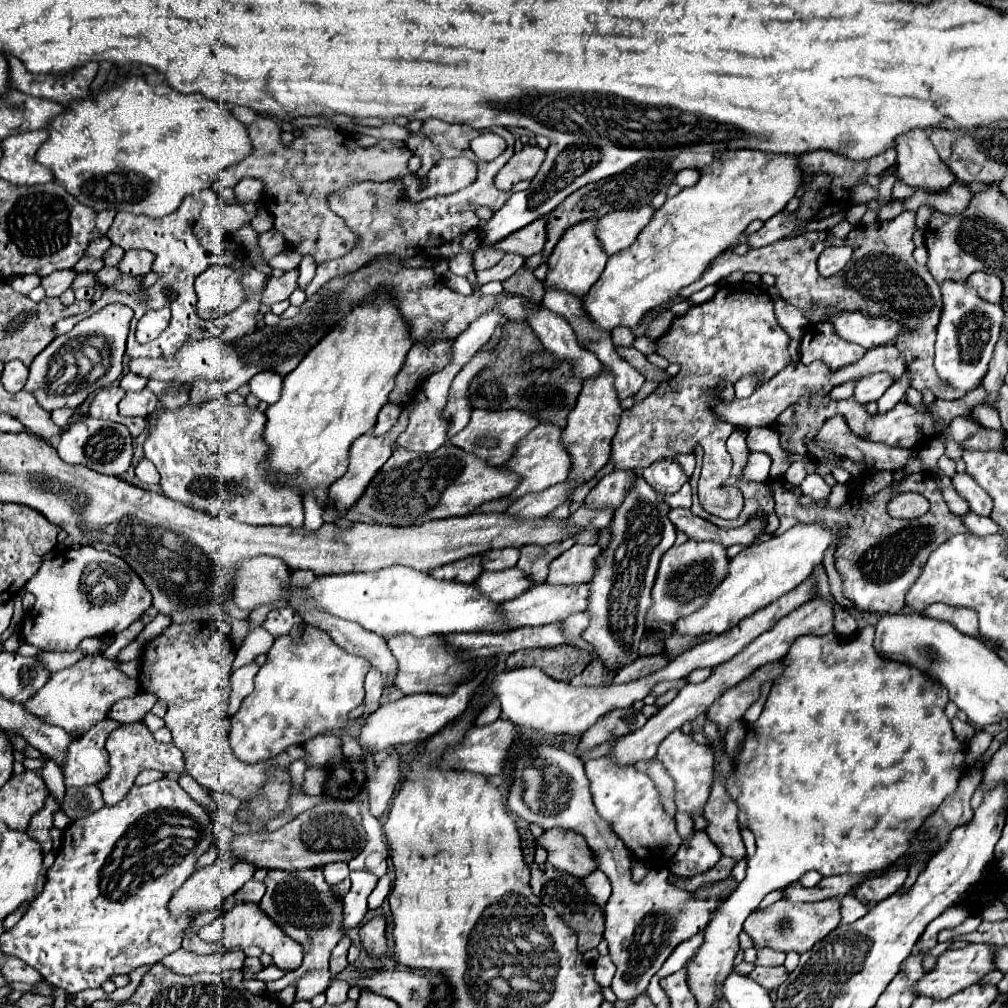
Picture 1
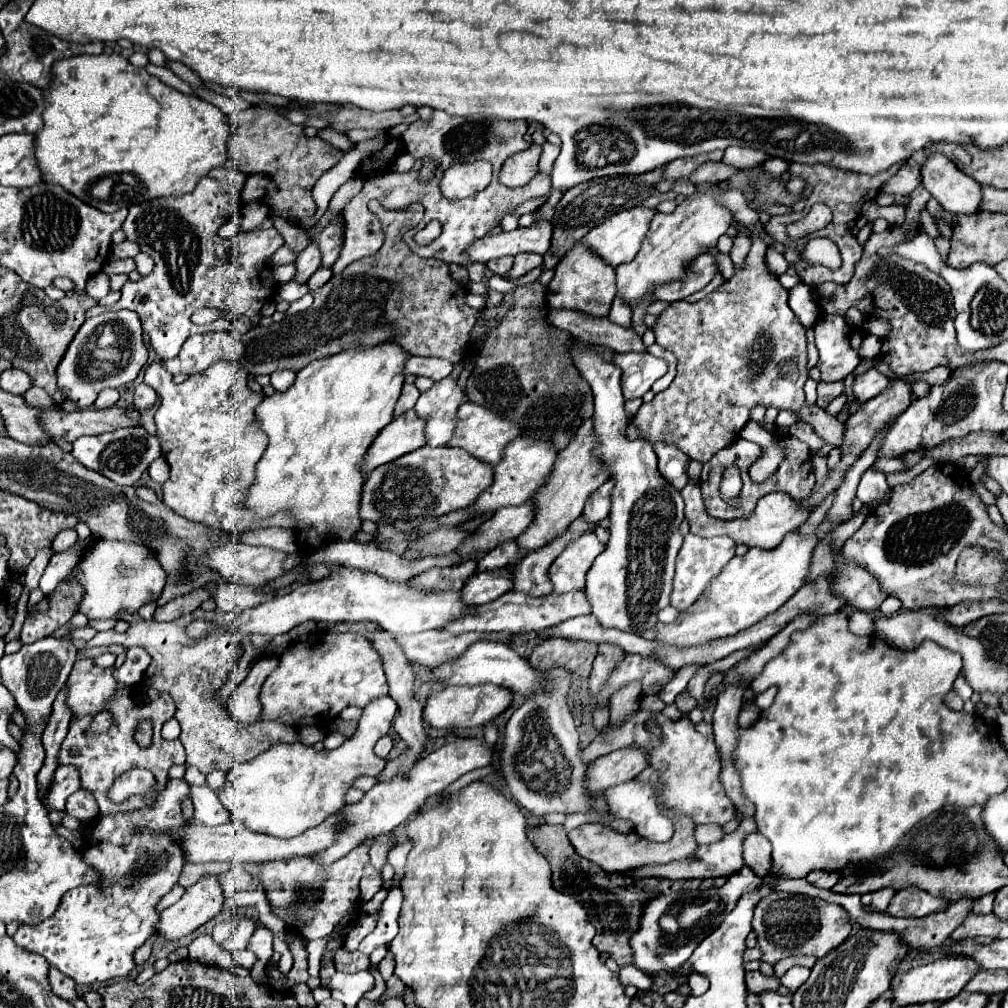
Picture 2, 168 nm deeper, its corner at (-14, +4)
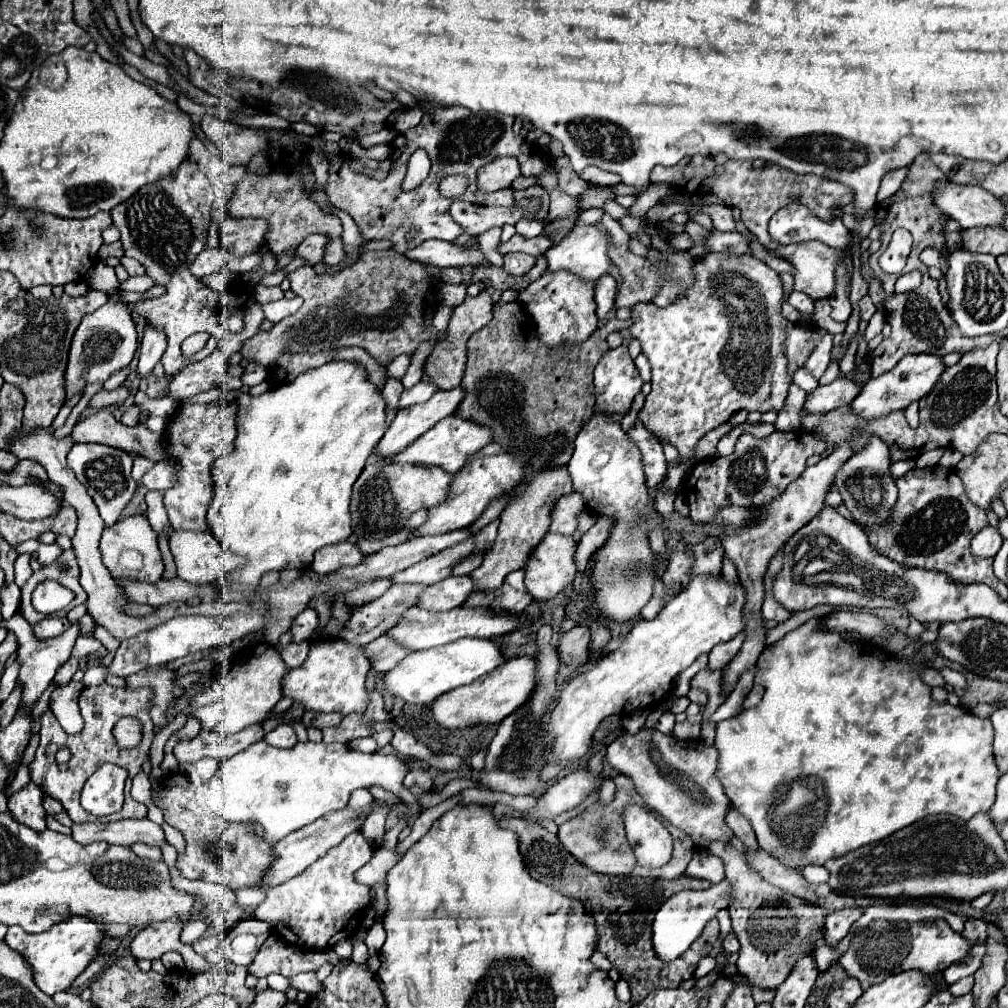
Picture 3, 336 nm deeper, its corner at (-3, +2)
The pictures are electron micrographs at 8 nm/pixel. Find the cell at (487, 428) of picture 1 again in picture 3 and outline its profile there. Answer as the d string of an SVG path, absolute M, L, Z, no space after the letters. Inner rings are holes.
M447 416L445 420L437 422L433 428L425 432L425 436L419 436L413 444L409 444L405 450L401 450L397 456L379 458L381 462L399 462L399 464L419 464L419 466L439 466L449 474L455 474L465 460L481 450L485 444L489 444L489 428L479 428L479 424L473 424L471 420L461 420L459 416Z

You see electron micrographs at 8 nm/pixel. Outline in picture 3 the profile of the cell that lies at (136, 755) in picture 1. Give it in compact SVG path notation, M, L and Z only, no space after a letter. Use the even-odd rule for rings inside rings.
M101 684L101 686L93 686L93 688L83 688L81 696L79 696L79 710L81 716L85 720L85 728L83 732L69 736L61 724L57 722L55 714L51 710L47 710L41 716L41 730L43 730L43 738L39 740L39 746L35 750L35 758L29 766L31 772L31 782L37 784L47 796L59 800L65 808L65 812L69 812L69 818L73 822L113 822L113 820L123 820L123 818L145 818L147 816L147 806L139 804L137 800L131 798L129 788L131 788L131 778L141 770L145 758L149 756L149 746L153 740L153 722L149 720L149 704L151 704L151 696L153 692L149 688L141 688L141 690L127 690L127 688L113 688L109 684ZM121 716L133 716L141 722L141 744L129 750L121 750L113 738L113 726ZM61 748L69 748L71 758L65 764L57 764L55 762L55 754ZM105 762L113 762L117 766L123 766L129 772L127 778L127 802L123 804L123 812L121 814L111 814L111 816L103 816L97 818L93 814L89 814L87 810L81 808L79 804L79 796L81 796L81 788L85 784L85 780Z

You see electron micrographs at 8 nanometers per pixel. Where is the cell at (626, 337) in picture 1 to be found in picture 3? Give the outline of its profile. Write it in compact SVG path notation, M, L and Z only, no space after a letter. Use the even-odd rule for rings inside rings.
M605 274L595 282L595 302L597 302L597 318L599 320L605 320L607 312L613 308L615 294L617 294L617 282L611 274Z

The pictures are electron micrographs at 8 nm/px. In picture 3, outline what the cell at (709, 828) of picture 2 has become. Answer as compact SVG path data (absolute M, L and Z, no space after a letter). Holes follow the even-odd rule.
M713 842L709 852L719 856L725 864L725 878L731 884L729 914L733 922L733 932L741 944L737 972L745 976L751 986L761 990L777 990L789 976L797 958L805 956L809 942L821 938L821 924L825 922L825 908L805 904L795 896L781 892L777 886L765 882L759 872L745 864L745 854L737 852L731 844Z

